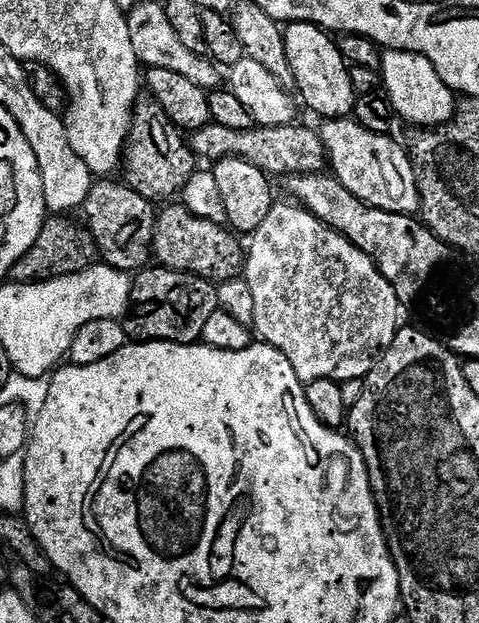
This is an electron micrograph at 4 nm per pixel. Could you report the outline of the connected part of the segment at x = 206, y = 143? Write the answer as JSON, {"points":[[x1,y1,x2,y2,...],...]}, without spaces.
{"points":[[213,122,201,130,192,132,189,144,193,154,200,160,216,163,224,158,237,157,245,162,257,166,269,177,285,175,296,177,298,175,319,175,326,170,327,154,324,141,316,130,309,127,258,127,254,126,248,131,237,131,223,127]]}

